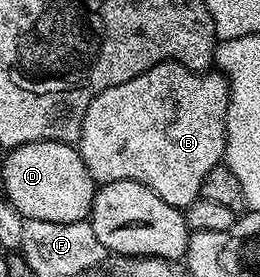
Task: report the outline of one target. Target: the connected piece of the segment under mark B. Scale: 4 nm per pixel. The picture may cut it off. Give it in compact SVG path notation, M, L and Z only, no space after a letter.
M165 61L140 75L136 75L136 79L128 79L128 83L108 87L108 91L100 91L100 95L93 97L88 103L88 111L84 111L84 119L80 127L76 148L78 154L84 159L84 167L88 167L88 175L92 175L92 179L98 185L107 185L117 181L135 181L144 187L148 187L160 199L164 199L164 203L185 210L187 205L199 200L202 184L208 175L208 171L212 171L216 166L223 164L226 156L226 112L228 111L228 103L229 83L222 73L218 71L195 71L184 67L178 61Z

